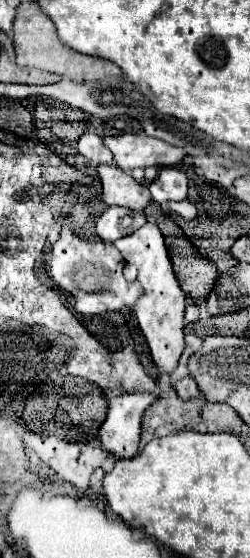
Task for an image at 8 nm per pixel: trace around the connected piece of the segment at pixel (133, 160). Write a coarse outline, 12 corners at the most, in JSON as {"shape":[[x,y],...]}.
{"shape":[[144,133],[104,137],[122,171],[170,167],[184,149]]}

